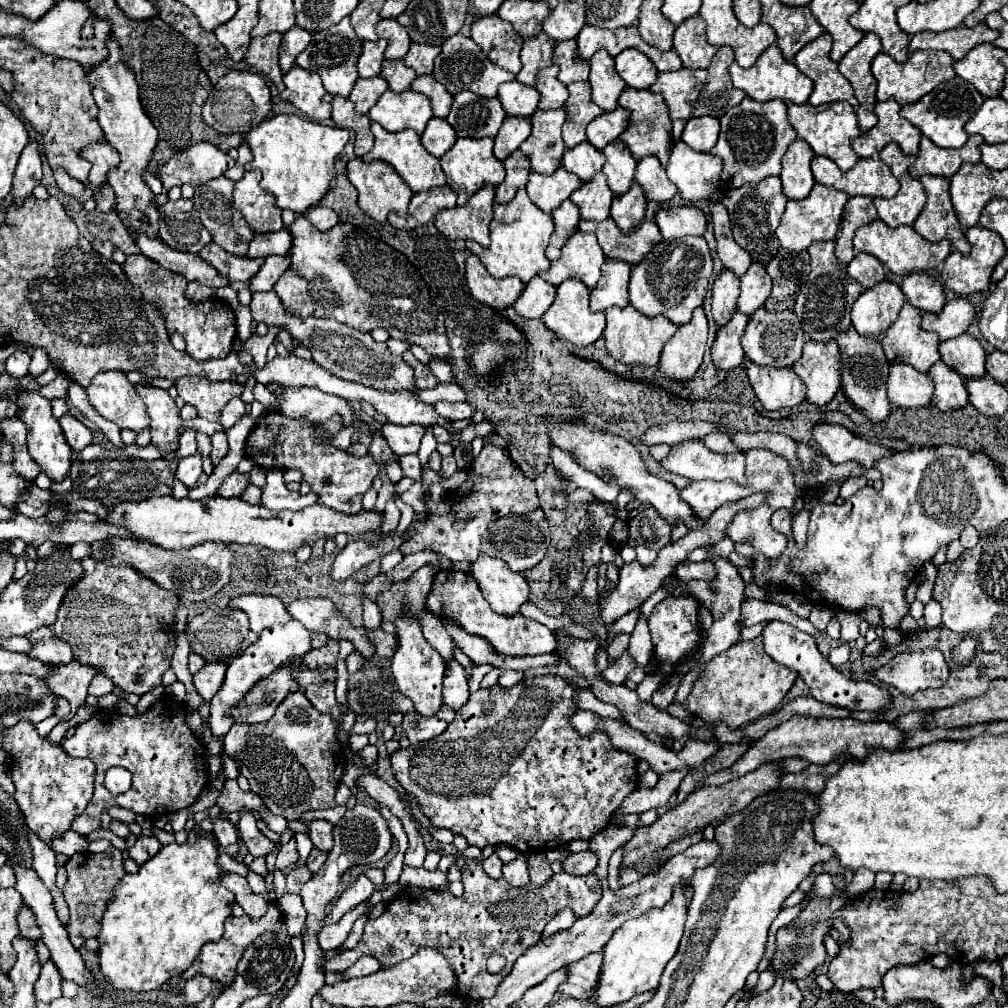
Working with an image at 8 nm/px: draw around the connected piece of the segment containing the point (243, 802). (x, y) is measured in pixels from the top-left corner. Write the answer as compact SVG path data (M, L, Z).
M227 780L225 788L219 792L217 796L217 806L221 808L221 812L231 814L231 812L239 812L239 810L255 810L255 812L265 812L265 804L263 800L249 792L243 792L235 780Z

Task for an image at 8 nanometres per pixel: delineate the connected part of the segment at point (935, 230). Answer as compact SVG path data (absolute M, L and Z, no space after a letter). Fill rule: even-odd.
M921 176L919 180L925 188L927 204L915 222L915 230L929 242L947 238L955 250L959 250L961 254L969 254L971 244L967 242L955 216L949 194L949 180L943 176Z

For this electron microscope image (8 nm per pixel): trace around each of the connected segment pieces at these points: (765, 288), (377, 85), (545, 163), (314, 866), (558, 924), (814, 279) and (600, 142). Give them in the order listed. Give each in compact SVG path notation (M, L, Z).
M751 264L747 274L741 276L741 296L737 300L737 310L751 316L759 310L771 294L771 278L761 264Z
M375 76L375 78L359 78L349 94L349 100L355 102L357 106L357 112L359 114L367 114L375 104L377 100L381 98L381 94L387 90L387 80L381 78L381 76Z
M537 110L531 116L533 132L519 146L519 150L531 162L531 172L553 174L561 166L561 158L565 154L561 128L565 124L565 118L565 110Z
M313 848L311 854L309 854L309 858L307 858L307 868L309 868L309 872L311 872L311 874L317 874L319 868L325 864L325 860L327 860L327 856L321 854L321 852L317 852L317 850Z
M563 910L561 914L557 914L557 918L553 918L545 928L545 932L543 932L543 938L549 938L549 936L553 936L553 934L561 931L569 929L569 926L575 922L575 918L573 918L573 912L571 910Z
M829 240L813 242L813 246L809 246L809 256L811 256L809 284L805 284L799 290L793 310L811 340L827 342L851 326L851 318L849 318L851 306L859 298L863 288L857 280L847 276L847 264L839 262L839 258L835 256L835 242Z
M617 108L613 112L607 112L599 118L595 118L587 126L587 140L597 148L603 150L607 144L615 142L619 134L623 134L629 126L629 110Z

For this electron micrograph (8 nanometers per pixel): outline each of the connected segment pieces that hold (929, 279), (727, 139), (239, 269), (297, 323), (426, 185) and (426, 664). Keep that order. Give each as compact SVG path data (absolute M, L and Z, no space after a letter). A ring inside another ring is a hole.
M911 272L905 276L901 290L911 306L923 312L939 314L945 306L945 294L941 282L927 272Z
M749 96L721 116L721 134L717 144L711 148L713 156L723 158L721 184L723 188L737 188L749 184L749 180L765 180L767 176L779 176L781 156L797 140L795 130L787 120L787 104L781 100L757 102Z
M209 242L207 246L201 248L199 258L205 260L207 264L211 264L217 274L221 274L223 278L229 280L251 280L257 270L263 266L263 258L241 258L241 256L233 256L225 250L221 250L221 246L217 246L215 242Z
M273 290L253 294L249 308L253 314L253 322L257 322L257 324L265 322L267 326L281 326L295 340L299 340L301 346L311 350L313 360L317 364L321 364L331 374L335 374L343 380L353 380L353 382L359 382L365 386L373 386L377 390L401 390L401 388L407 388L411 392L415 390L413 368L409 368L401 356L393 356L385 344L375 342L367 332L359 332L347 324L341 324L341 322L335 322L329 318L315 318L315 316L299 318L295 314L289 314L289 312L285 312L281 298Z
M371 124L371 132L375 136L375 146L371 152L367 152L361 160L363 162L375 162L375 160L383 160L389 166L393 166L393 170L403 178L403 182L413 190L413 192L421 192L421 190L429 190L433 186L443 186L445 178L443 178L443 170L439 166L439 160L435 156L429 156L427 150L423 148L419 134L415 130L403 130L403 132L385 132L379 124Z
M401 614L399 618L395 618L395 628L397 628L397 650L395 656L391 658L391 676L397 684L397 688L401 690L401 694L405 694L407 698L413 700L415 708L419 714L423 716L435 716L435 712L441 708L441 682L443 682L443 674L445 674L445 662L443 658L437 654L437 650L425 640L423 630L421 630L421 622L415 616L409 614Z

